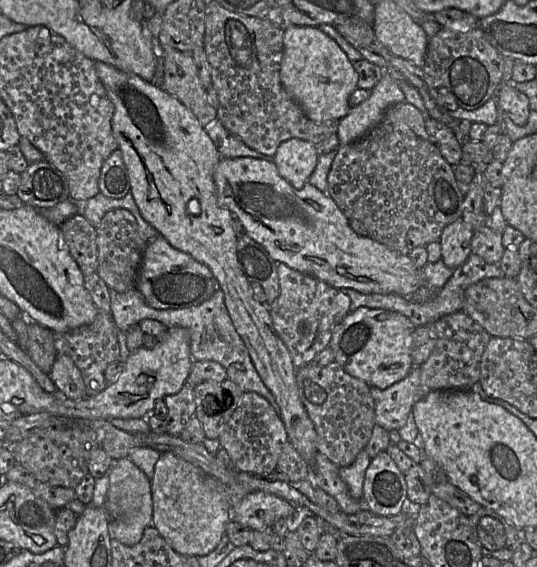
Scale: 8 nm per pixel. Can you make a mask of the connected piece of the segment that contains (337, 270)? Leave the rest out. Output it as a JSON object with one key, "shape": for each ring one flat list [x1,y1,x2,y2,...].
{"shape":[[221,158,214,172,214,181,217,189,217,205,223,209,229,210,241,222,246,230,246,236,252,238,262,245,268,254,276,262,283,263,289,268,312,276,323,281,329,286,336,289,346,290,353,289,364,294,395,294,408,298,425,286,422,276,422,269,416,268,411,259,407,255,403,255,387,246,371,239,370,237,359,237,349,227,349,220,337,207,335,202,327,194,319,191,309,182,301,189,292,187,284,178,282,178,273,162,255,158]]}

